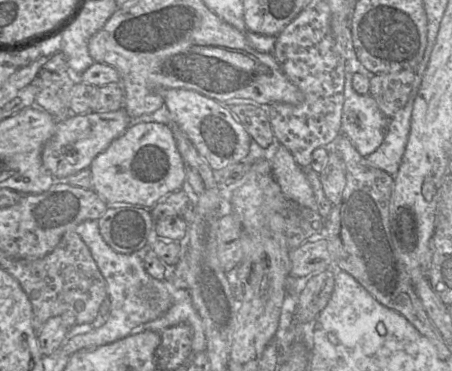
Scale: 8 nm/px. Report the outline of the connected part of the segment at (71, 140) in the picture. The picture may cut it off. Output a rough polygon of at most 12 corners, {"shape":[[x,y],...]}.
{"shape":[[123,108],[56,119],[41,158],[57,180],[89,168],[133,122]]}

